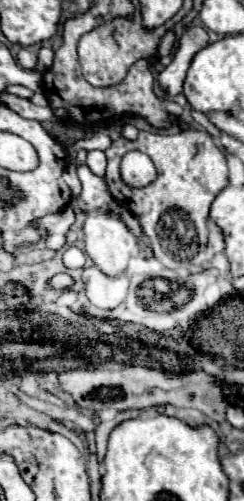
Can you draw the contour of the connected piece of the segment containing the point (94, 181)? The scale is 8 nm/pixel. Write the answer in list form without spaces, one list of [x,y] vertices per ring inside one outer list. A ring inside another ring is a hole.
[[[72,159],[72,163],[76,165],[76,173],[78,173],[80,183],[82,183],[82,193],[70,205],[72,207],[78,205],[82,211],[86,211],[86,209],[100,209],[102,205],[108,205],[112,201],[112,195],[108,191],[106,181],[102,177],[94,175],[88,169],[88,165],[82,165],[76,159]]]

